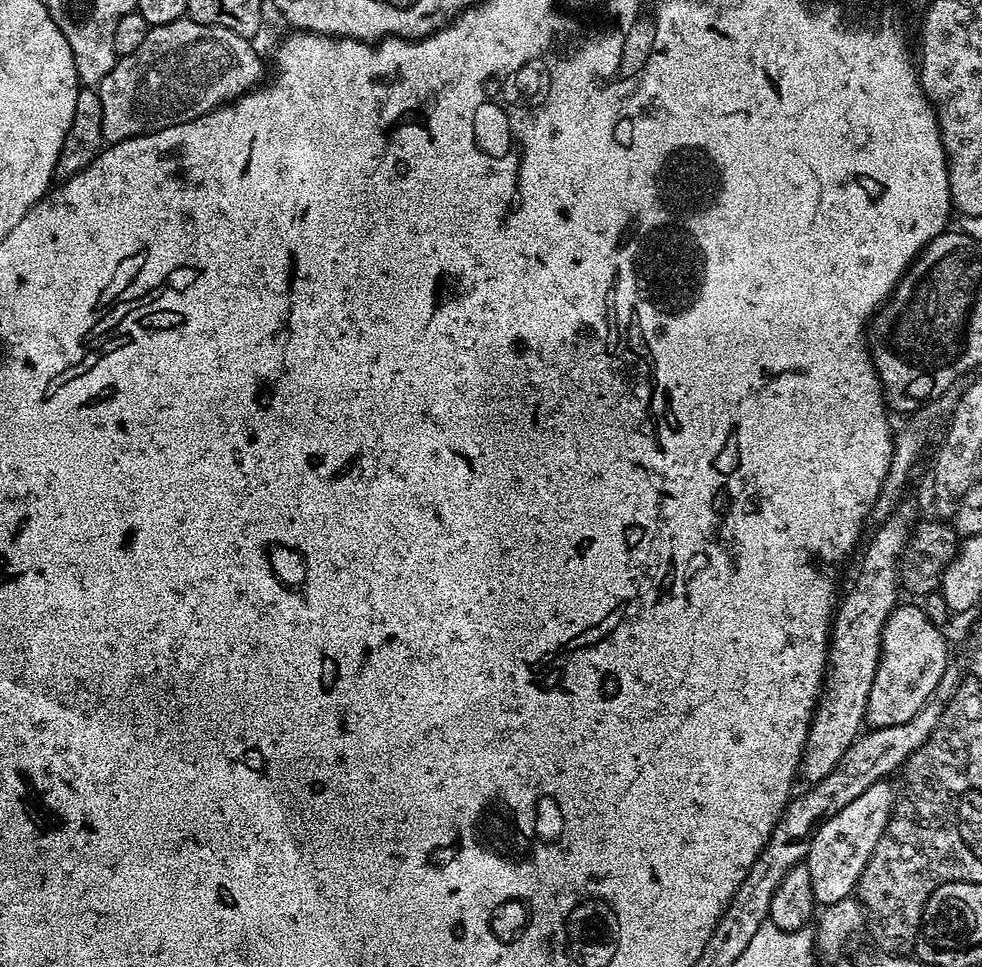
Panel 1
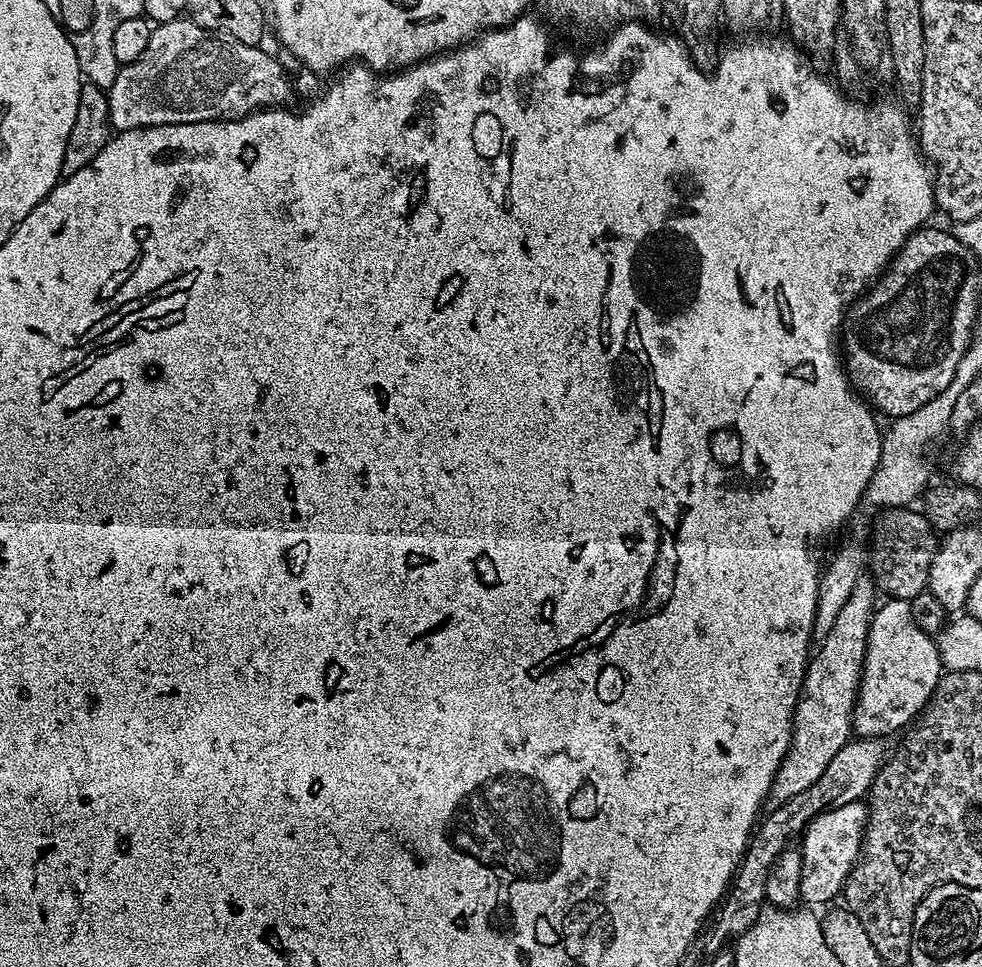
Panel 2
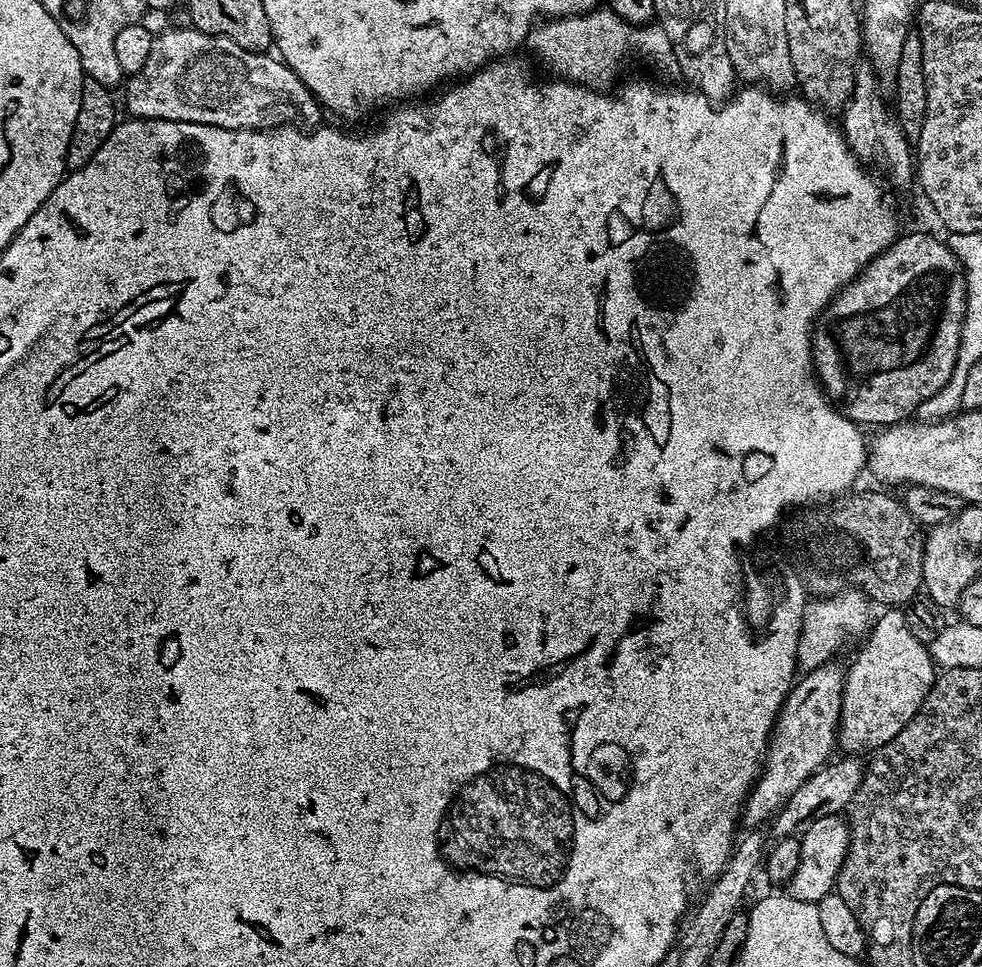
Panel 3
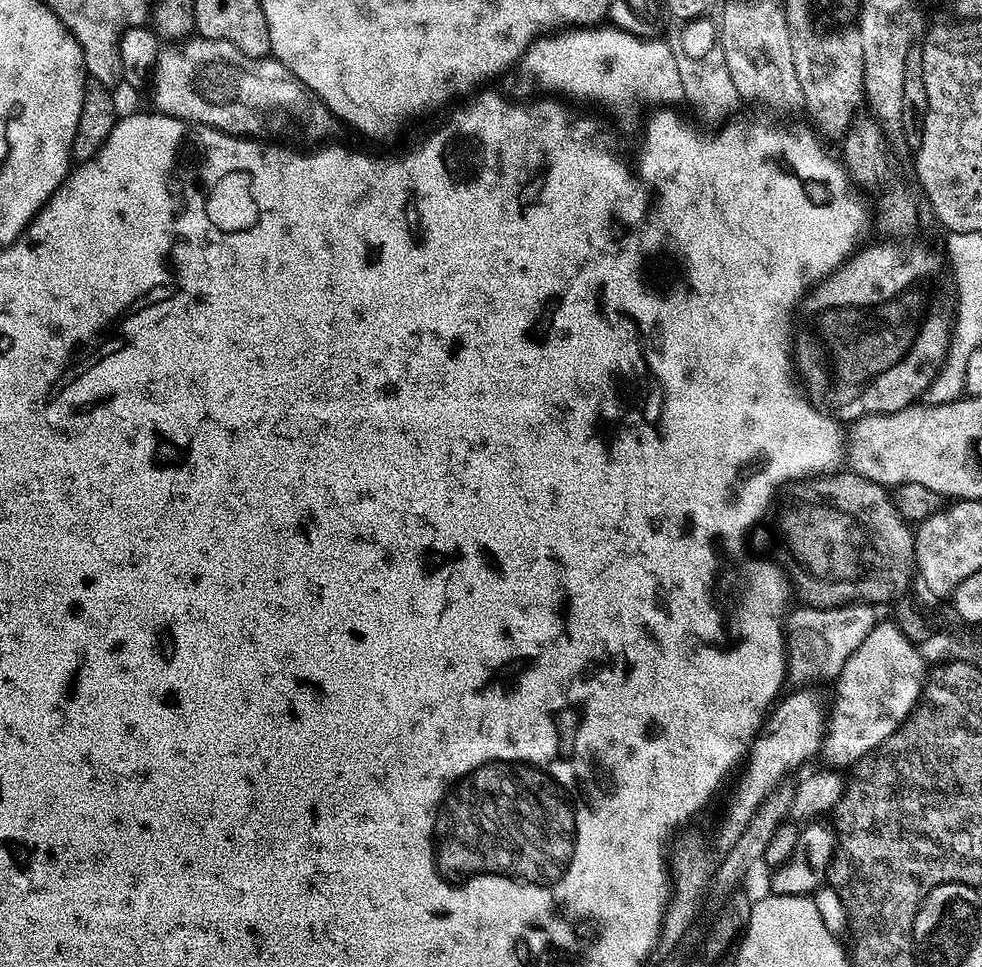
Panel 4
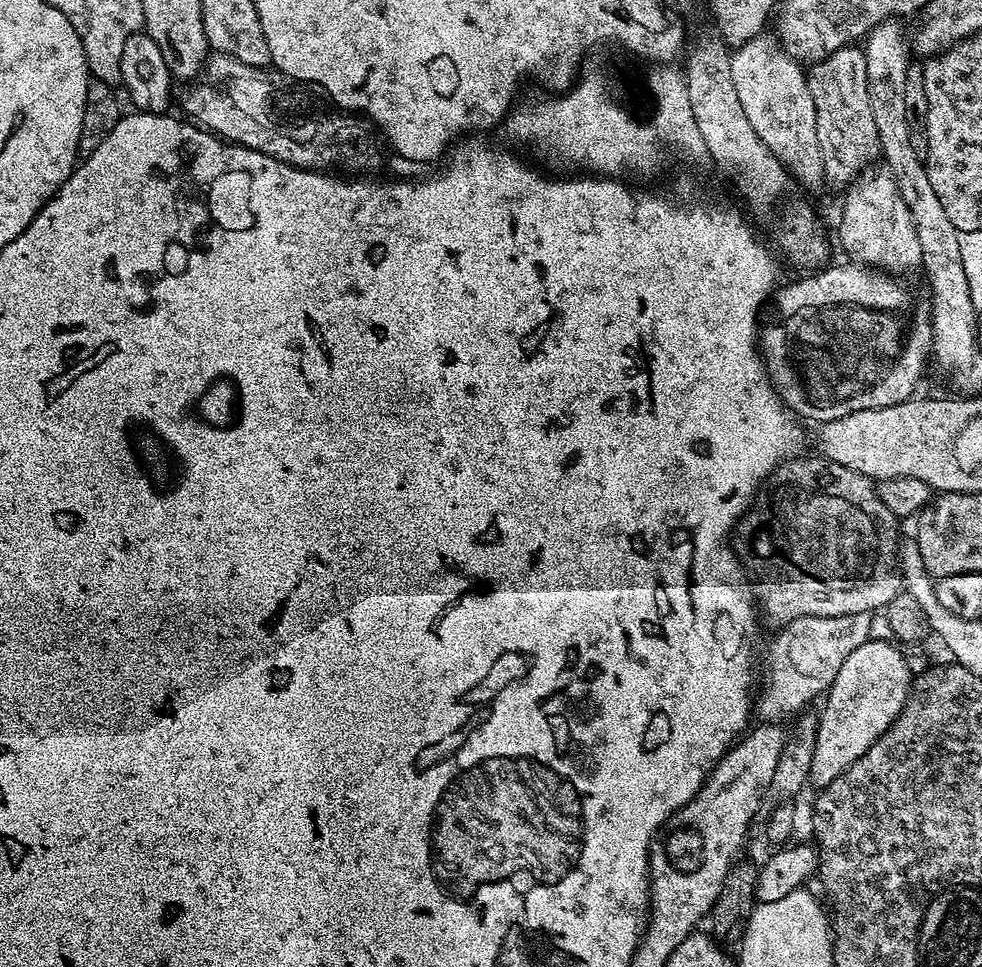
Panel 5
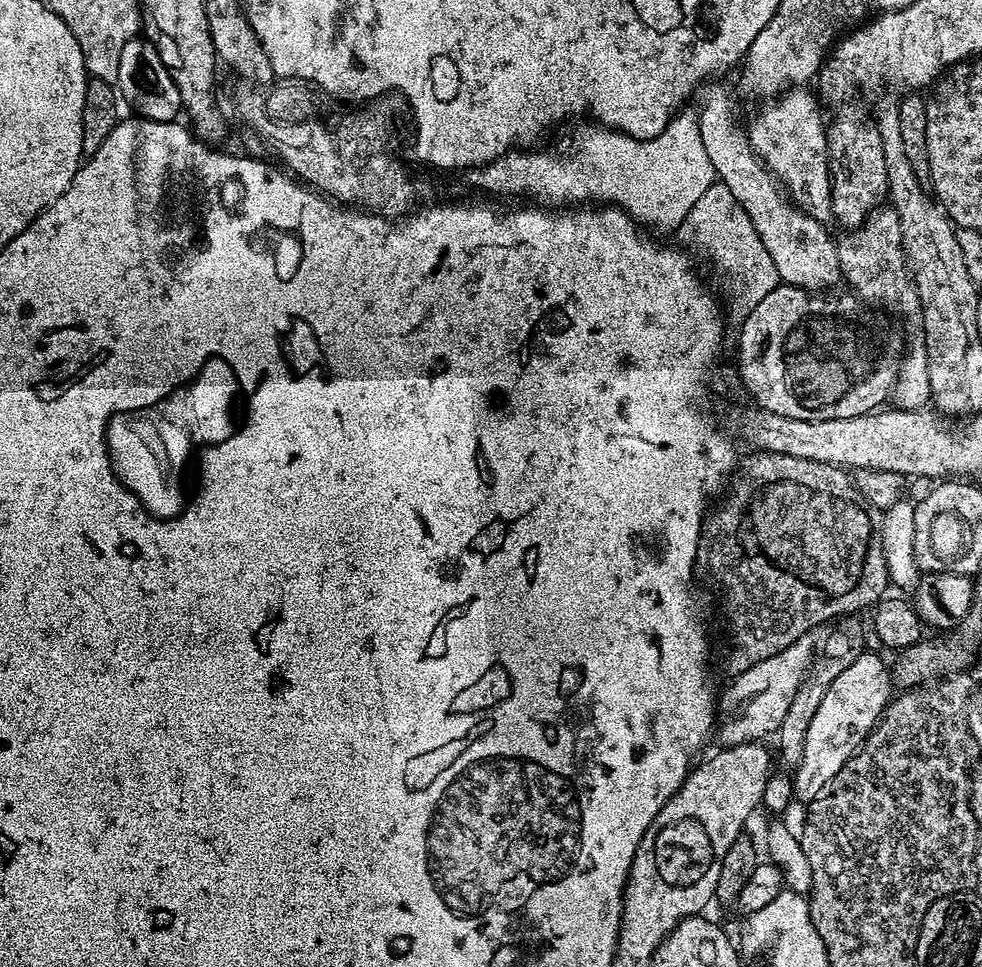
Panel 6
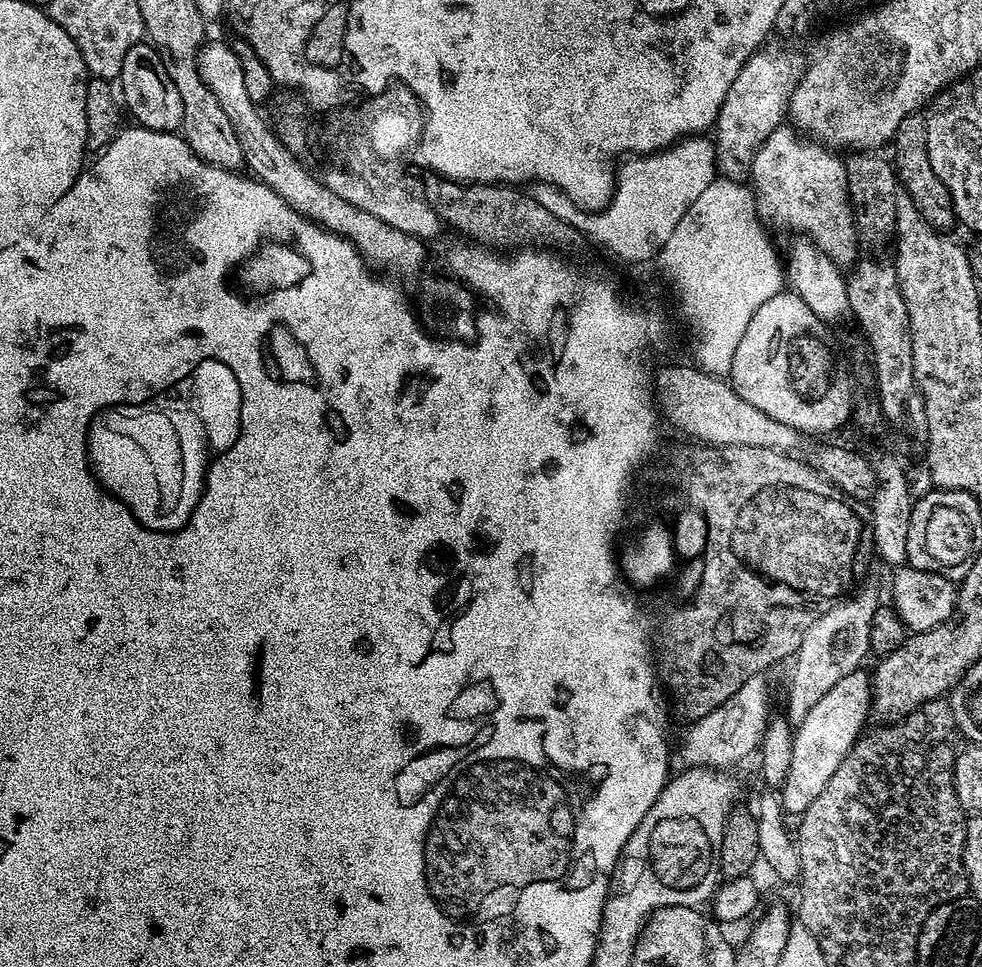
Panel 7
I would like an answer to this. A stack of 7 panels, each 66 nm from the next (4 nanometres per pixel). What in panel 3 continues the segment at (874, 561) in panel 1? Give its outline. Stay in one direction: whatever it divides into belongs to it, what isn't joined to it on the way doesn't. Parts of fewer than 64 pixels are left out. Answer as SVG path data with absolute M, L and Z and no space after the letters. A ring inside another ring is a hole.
M827 662L807 669L803 675L785 698L780 715L772 725L762 767L746 800L746 816L748 812L752 820L771 817L806 778L829 763L832 747L837 747L845 673L836 662Z

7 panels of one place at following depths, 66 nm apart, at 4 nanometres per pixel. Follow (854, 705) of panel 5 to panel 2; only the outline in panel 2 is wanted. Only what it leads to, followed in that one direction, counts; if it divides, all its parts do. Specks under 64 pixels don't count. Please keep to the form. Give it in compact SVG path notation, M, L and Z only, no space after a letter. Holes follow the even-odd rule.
M888 598L872 613L860 688L852 711L852 730L860 738L888 738L891 732L907 729L928 707L942 675L936 641L914 622L911 603Z

